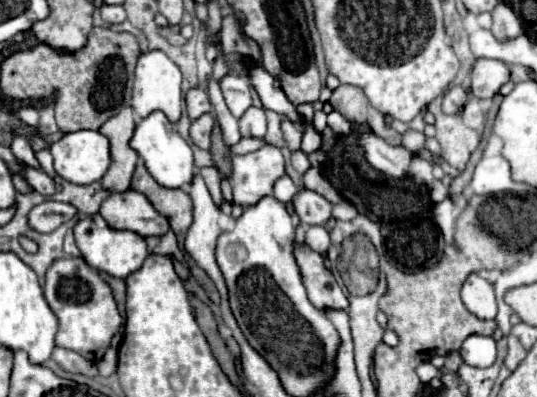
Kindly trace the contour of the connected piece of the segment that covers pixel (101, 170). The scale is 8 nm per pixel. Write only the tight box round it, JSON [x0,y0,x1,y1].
[50,130,110,186]

